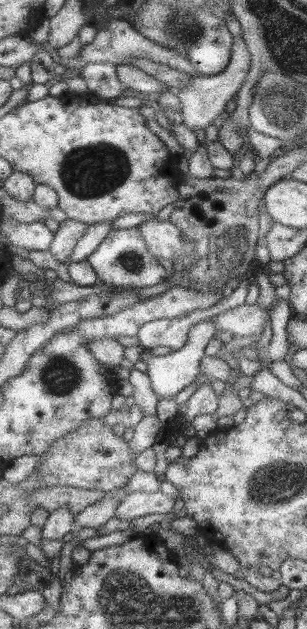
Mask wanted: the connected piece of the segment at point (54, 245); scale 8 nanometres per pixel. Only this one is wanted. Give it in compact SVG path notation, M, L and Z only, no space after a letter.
M65 219L58 223L58 229L53 234L51 243L48 245L48 250L57 261L68 263L66 257L71 253L73 247L80 237L85 235L86 230L89 230L89 224L81 223Z

